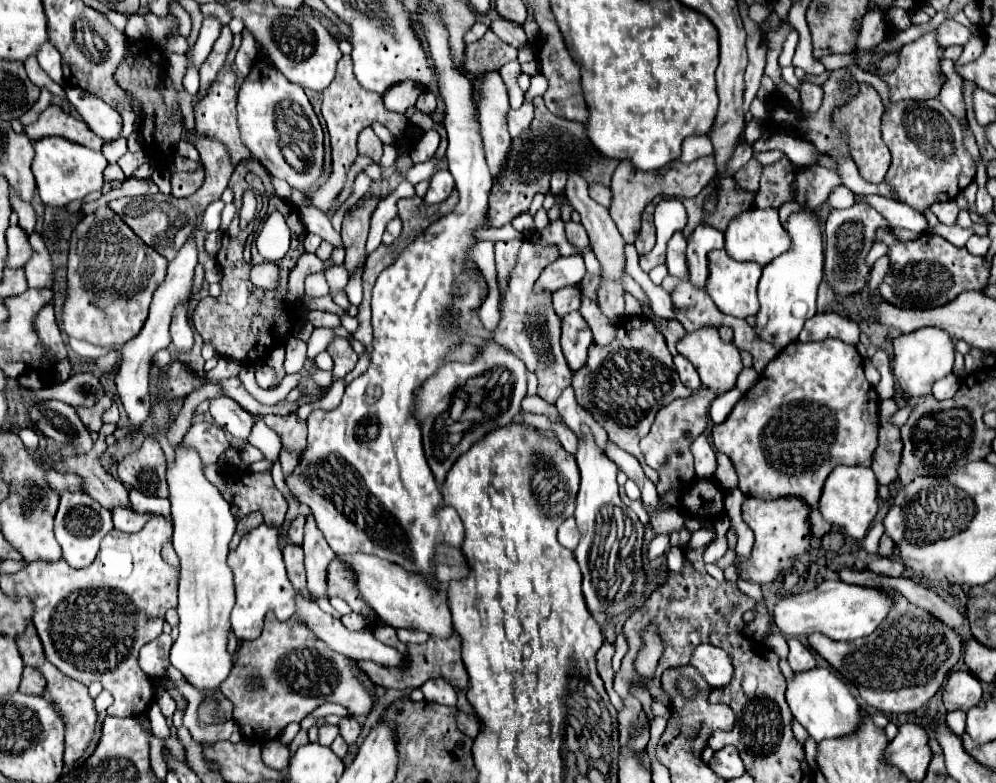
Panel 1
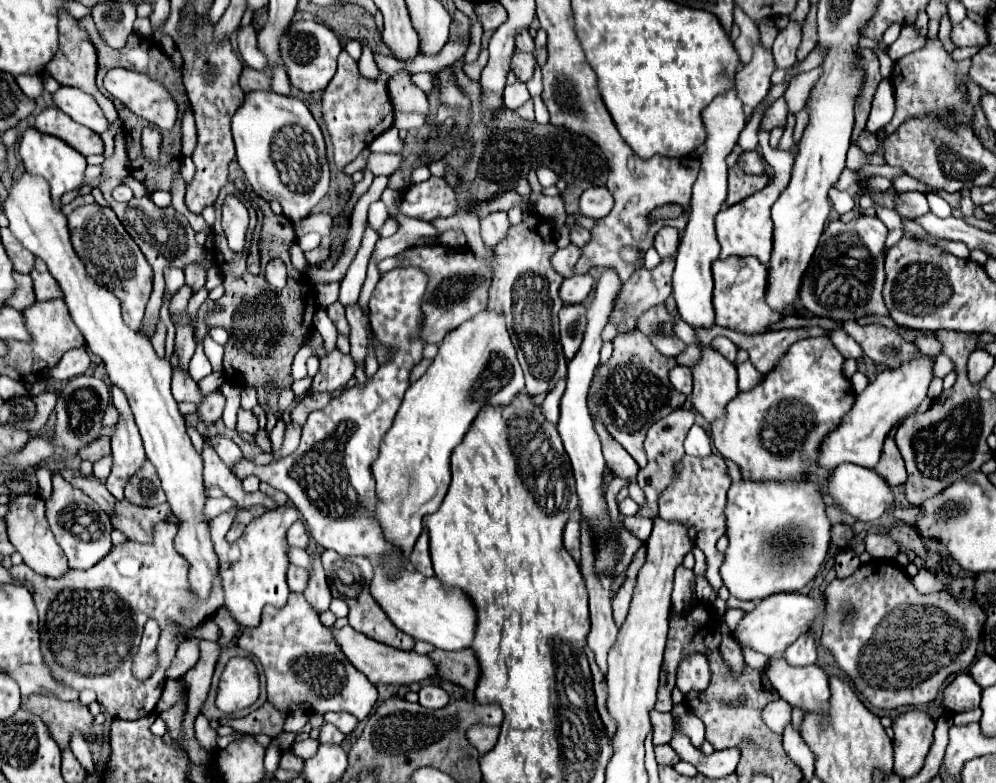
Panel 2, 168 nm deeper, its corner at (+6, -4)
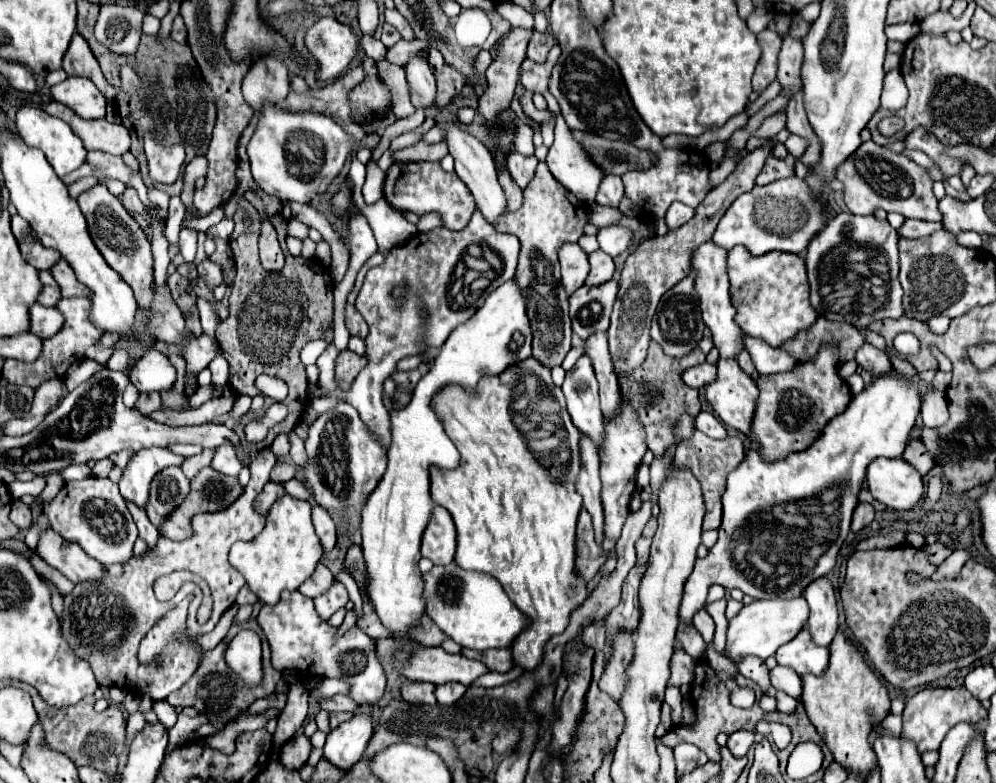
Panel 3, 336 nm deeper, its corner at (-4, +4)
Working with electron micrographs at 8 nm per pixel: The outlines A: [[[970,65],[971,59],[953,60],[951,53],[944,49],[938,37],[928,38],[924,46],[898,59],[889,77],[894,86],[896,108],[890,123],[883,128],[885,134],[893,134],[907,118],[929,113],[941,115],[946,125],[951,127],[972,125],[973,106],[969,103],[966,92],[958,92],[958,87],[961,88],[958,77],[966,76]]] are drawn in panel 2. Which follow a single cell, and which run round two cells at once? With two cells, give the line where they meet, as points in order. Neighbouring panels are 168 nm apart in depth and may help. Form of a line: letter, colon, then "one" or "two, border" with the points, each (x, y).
A: one

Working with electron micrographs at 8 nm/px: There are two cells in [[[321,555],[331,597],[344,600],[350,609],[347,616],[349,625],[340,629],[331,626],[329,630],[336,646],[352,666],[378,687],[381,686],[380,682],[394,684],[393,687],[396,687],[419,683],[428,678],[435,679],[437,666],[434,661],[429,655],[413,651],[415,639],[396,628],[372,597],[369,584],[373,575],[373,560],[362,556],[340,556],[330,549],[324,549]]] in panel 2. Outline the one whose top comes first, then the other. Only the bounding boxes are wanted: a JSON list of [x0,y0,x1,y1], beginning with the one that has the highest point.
[[321,549,415,651],[329,625,437,687]]

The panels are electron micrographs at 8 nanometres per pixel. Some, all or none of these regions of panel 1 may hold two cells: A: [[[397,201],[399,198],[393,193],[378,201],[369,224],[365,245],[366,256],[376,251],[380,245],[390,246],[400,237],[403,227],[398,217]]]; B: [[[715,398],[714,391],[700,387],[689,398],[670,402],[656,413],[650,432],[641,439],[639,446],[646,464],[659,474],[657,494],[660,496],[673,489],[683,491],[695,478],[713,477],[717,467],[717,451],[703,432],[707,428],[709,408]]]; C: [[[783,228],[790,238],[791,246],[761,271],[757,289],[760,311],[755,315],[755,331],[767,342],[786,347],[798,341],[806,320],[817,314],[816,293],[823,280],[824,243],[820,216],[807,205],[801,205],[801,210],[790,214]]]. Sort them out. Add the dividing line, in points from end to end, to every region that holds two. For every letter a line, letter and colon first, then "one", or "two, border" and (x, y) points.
A: two, border (397, 217), (394, 217), (385, 226), (381, 237), (381, 244)
B: two, border (702, 432), (690, 445), (694, 475), (696, 477)
C: one

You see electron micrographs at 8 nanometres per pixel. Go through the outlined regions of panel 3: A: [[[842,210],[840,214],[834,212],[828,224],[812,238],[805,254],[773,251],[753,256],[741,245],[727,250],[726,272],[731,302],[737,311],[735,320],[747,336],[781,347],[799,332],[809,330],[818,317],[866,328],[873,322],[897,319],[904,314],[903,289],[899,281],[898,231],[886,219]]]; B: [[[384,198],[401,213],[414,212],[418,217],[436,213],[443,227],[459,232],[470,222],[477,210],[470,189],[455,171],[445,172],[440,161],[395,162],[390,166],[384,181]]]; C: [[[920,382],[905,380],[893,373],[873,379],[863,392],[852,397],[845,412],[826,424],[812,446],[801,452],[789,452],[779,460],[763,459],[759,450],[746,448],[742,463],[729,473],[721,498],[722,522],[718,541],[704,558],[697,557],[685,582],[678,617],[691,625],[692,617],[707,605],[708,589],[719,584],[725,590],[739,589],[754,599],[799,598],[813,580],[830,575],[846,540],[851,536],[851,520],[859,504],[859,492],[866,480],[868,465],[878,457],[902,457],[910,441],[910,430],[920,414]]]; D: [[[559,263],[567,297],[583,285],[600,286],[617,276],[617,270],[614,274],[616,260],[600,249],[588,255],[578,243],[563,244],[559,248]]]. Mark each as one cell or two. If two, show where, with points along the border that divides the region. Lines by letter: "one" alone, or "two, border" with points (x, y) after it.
A: two, border (804, 254), (810, 305), (819, 316)
B: one
C: one
D: two, border (588, 255), (587, 262), (589, 266), (584, 280), (585, 284)

